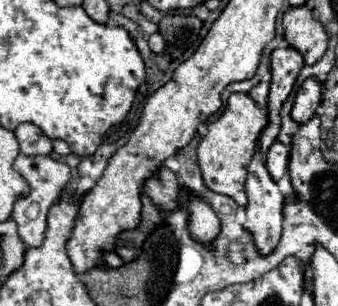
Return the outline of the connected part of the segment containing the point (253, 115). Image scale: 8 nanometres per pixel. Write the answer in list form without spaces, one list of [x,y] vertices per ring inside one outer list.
[[[230,94],[224,112],[218,120],[210,122],[208,134],[198,144],[198,164],[202,170],[204,184],[218,194],[234,198],[238,206],[246,206],[246,166],[254,156],[256,140],[260,132],[266,128],[268,116],[262,108],[256,106],[256,102],[248,94]]]

